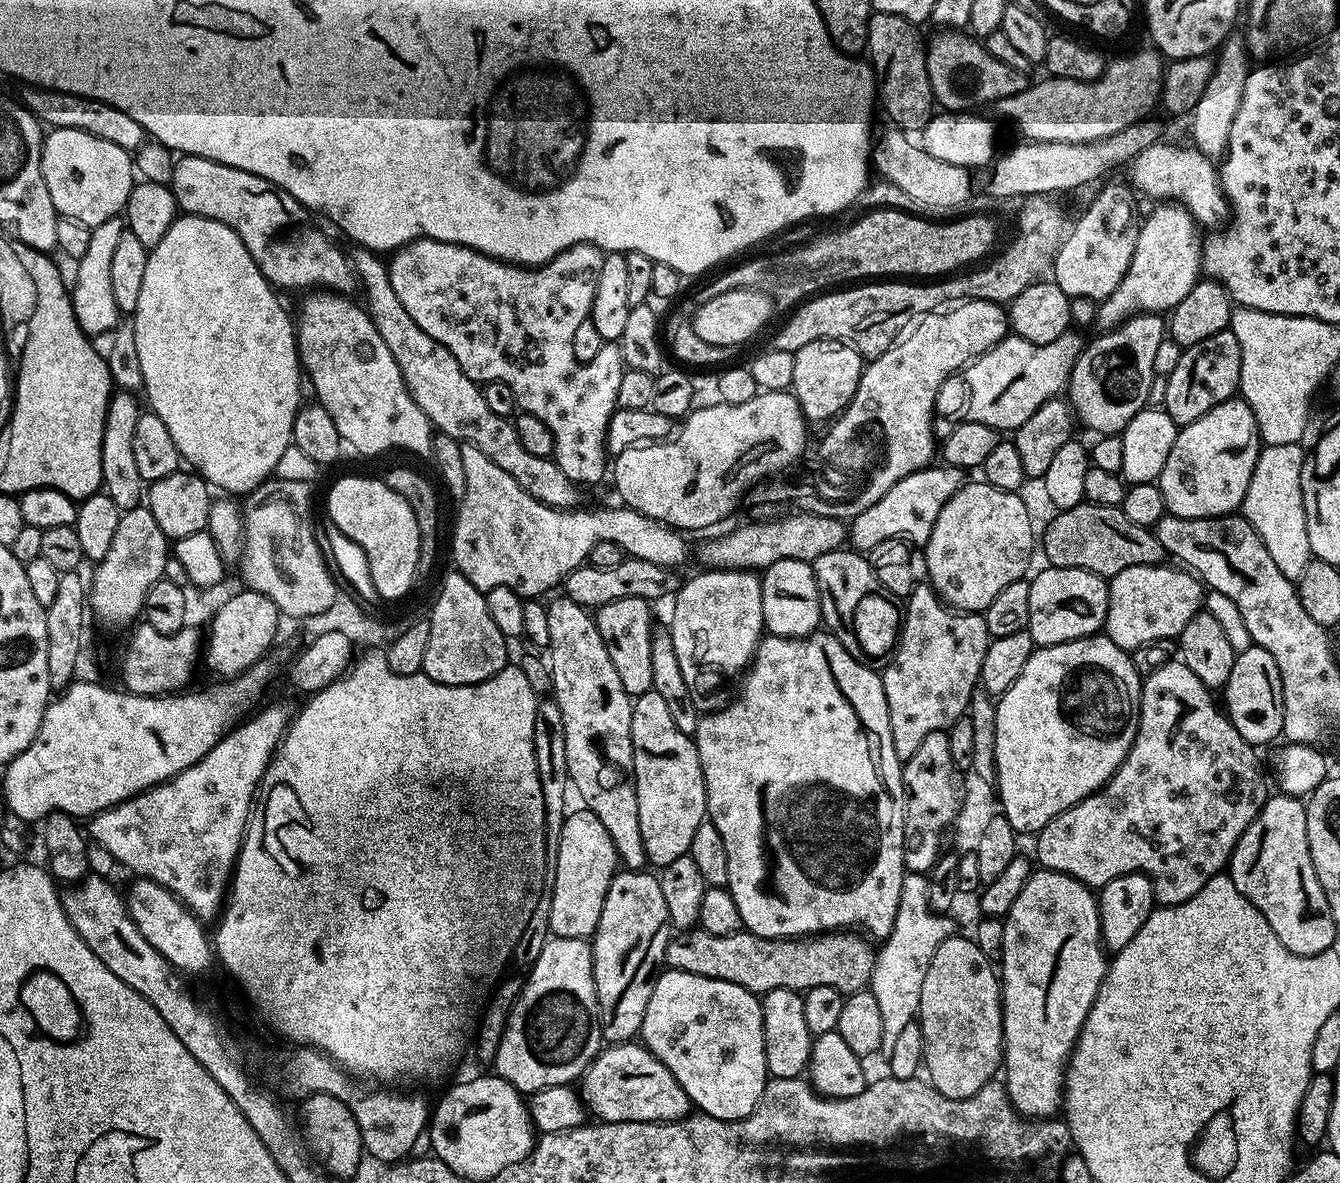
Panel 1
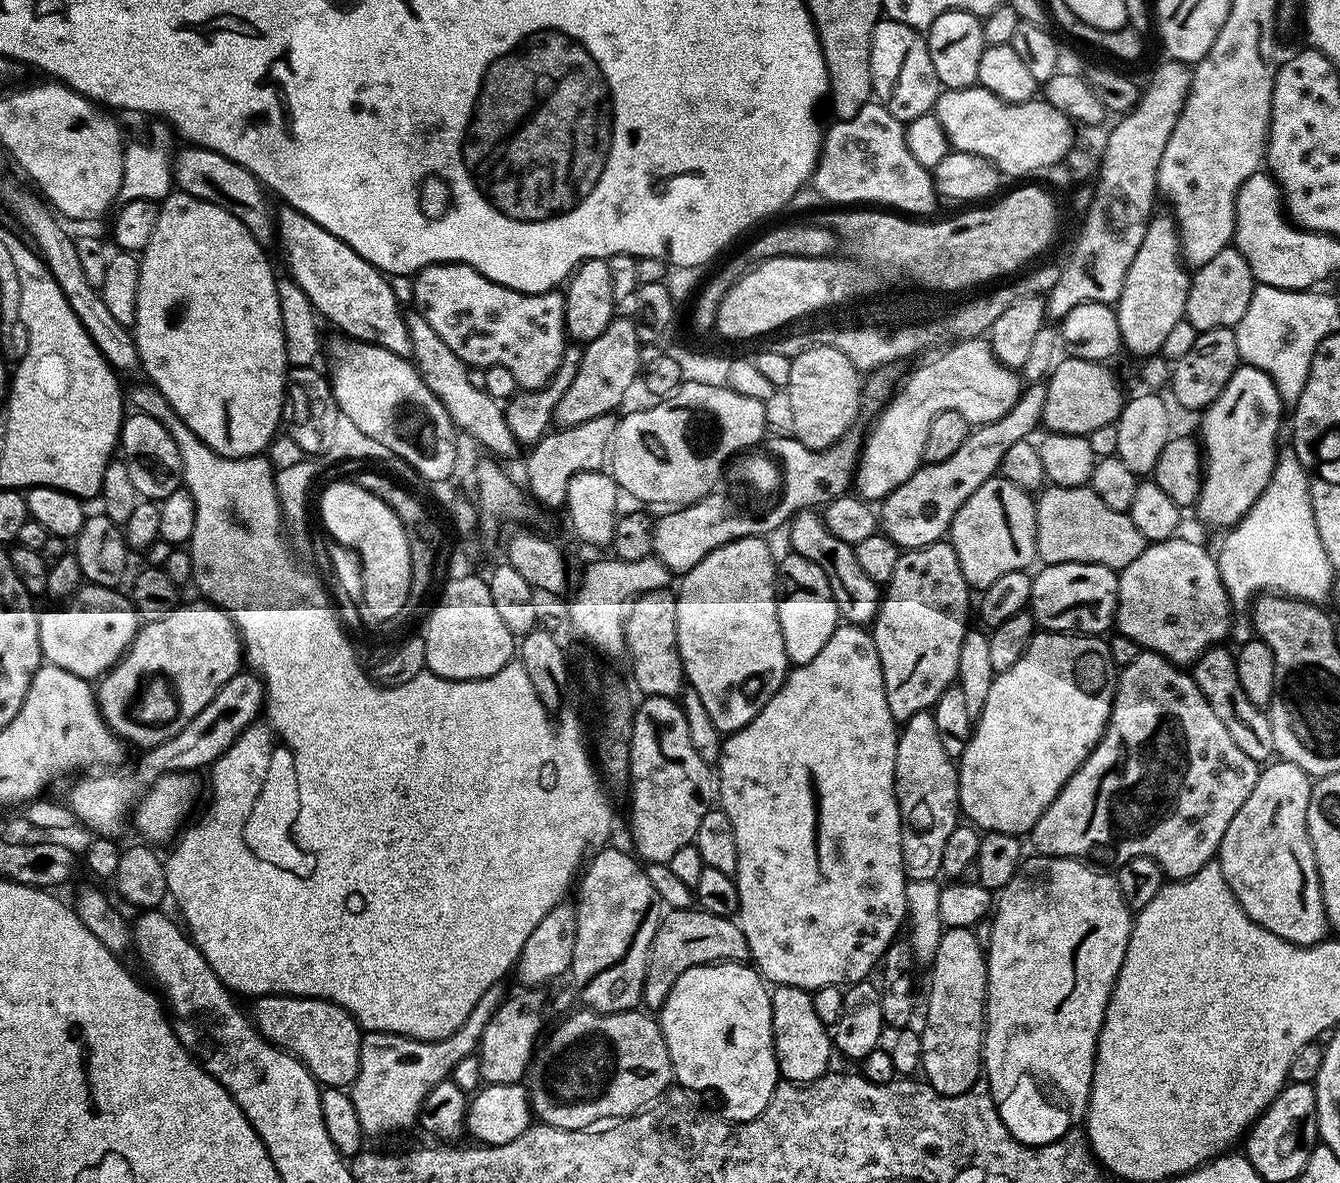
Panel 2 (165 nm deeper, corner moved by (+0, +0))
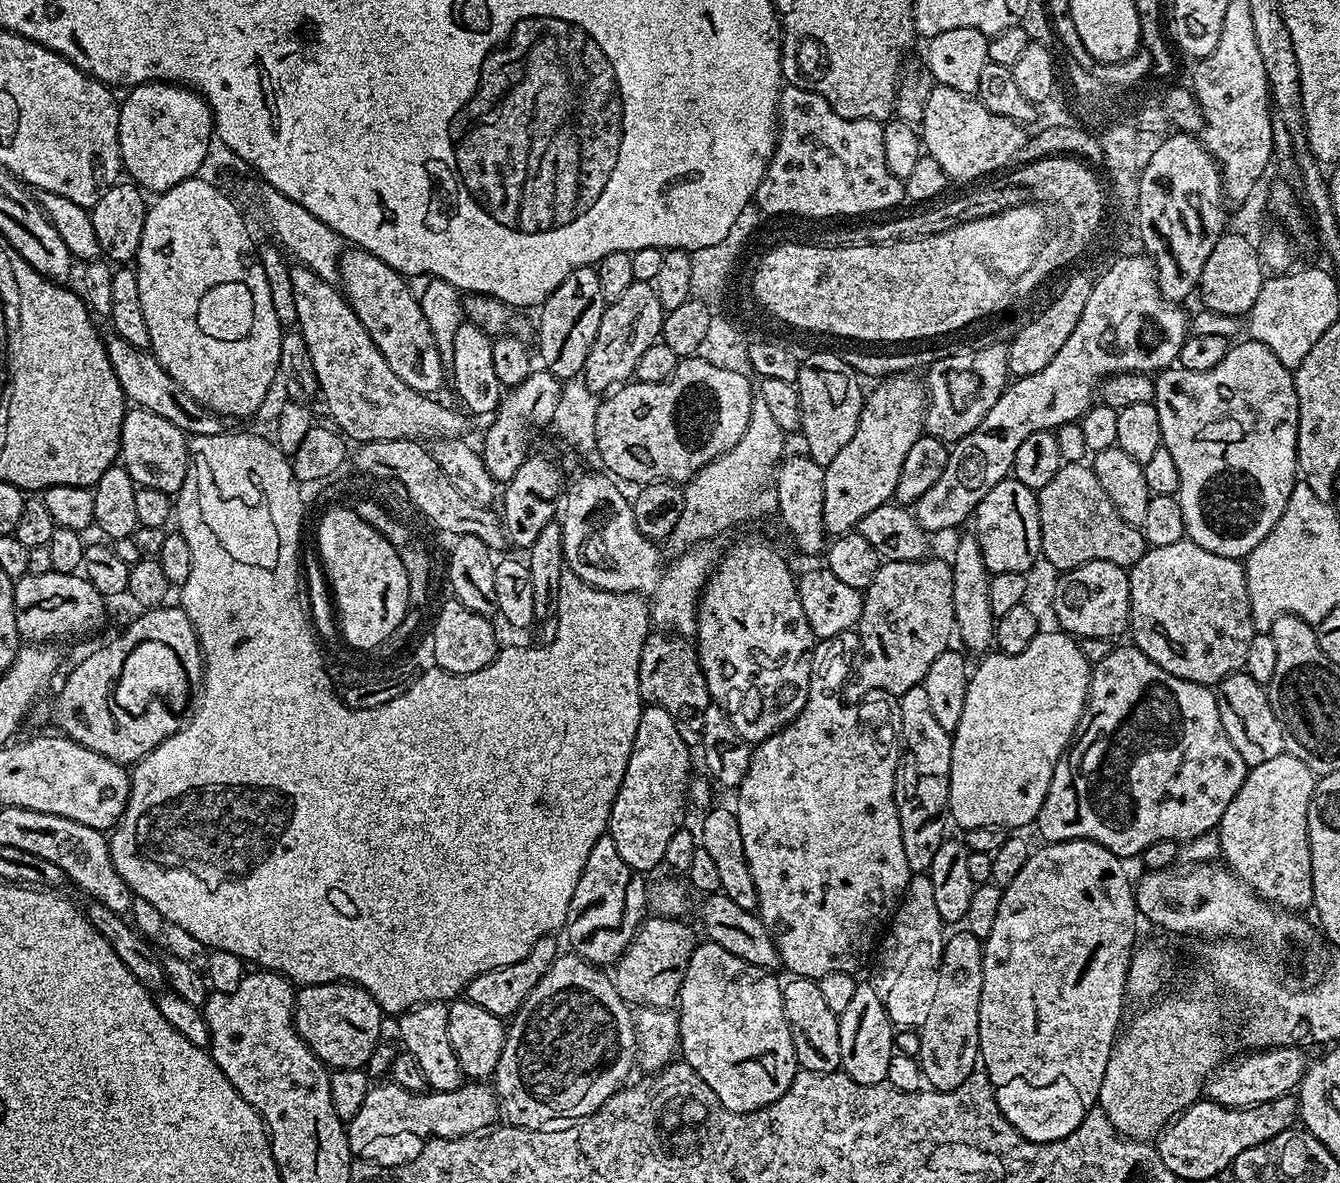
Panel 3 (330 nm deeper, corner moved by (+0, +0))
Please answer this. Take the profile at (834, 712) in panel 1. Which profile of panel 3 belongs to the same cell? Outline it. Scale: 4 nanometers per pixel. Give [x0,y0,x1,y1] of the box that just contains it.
[734,630,910,981]

